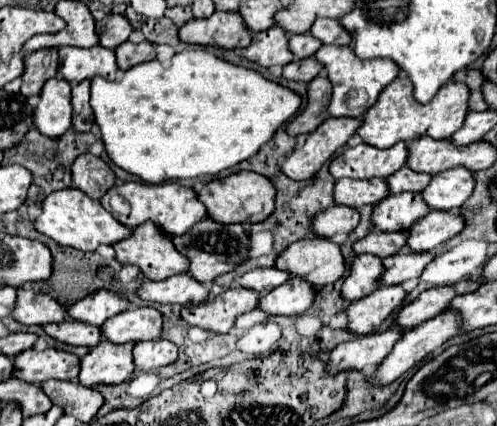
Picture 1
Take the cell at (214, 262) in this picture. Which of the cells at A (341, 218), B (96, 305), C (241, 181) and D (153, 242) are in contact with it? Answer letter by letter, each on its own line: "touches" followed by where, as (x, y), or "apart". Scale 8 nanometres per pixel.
A: apart
B: apart
C: touches (226, 223)
D: touches (181, 253)

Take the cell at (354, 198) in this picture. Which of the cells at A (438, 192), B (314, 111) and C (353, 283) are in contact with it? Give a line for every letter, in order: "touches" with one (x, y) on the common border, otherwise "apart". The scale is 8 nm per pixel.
A: apart
B: apart
C: apart

